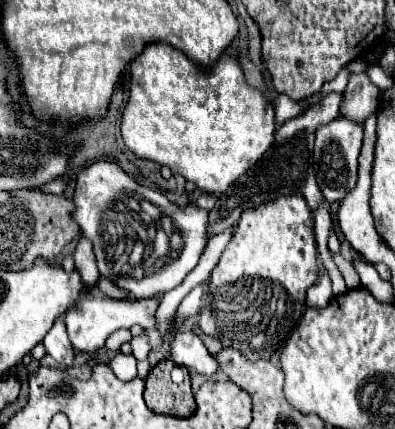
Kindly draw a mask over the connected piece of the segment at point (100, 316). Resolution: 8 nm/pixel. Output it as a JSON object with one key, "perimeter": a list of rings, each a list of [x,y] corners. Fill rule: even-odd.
{"perimeter":[[[93,288],[91,294],[81,298],[81,302],[77,304],[75,310],[69,310],[65,314],[65,324],[69,326],[69,340],[77,348],[77,352],[97,352],[105,346],[105,340],[111,332],[115,332],[119,328],[131,328],[133,324],[139,324],[143,330],[149,332],[151,350],[159,350],[165,342],[169,342],[169,334],[161,334],[157,330],[155,312],[157,312],[159,300],[161,300],[159,296],[151,296],[147,300],[139,300],[139,298],[113,300],[113,298],[103,296],[97,288]]]}

